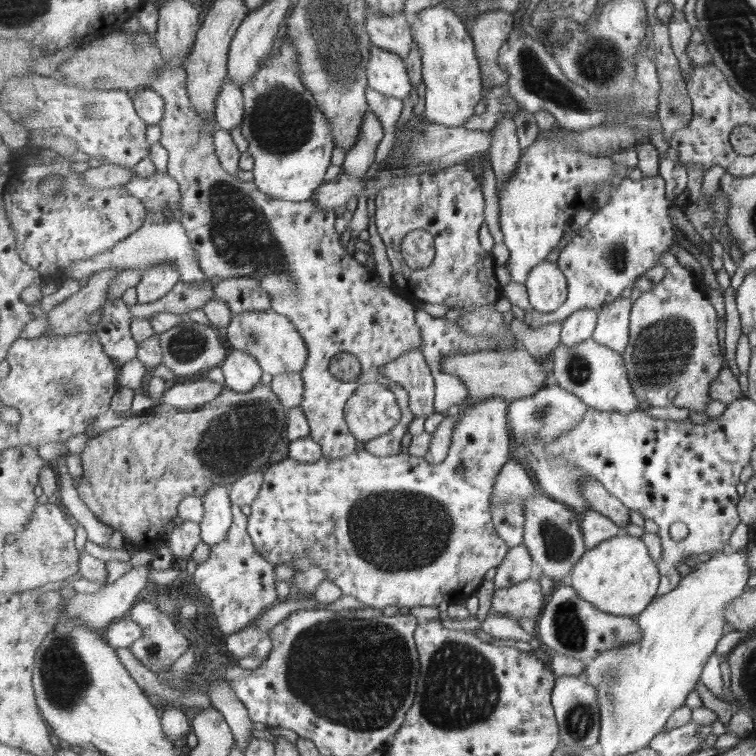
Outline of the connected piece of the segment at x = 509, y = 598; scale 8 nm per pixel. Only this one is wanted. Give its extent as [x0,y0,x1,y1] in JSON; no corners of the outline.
[490,578,546,618]

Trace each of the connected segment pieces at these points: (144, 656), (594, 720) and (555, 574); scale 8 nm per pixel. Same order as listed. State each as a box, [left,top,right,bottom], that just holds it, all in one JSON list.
[[128,600,189,672],[552,674,601,747],[524,494,586,583]]

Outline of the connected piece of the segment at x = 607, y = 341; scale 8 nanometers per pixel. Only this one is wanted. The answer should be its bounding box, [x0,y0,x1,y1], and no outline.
[592,298,631,355]

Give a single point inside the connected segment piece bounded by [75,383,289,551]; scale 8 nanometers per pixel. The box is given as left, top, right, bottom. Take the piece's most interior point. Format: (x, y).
(135, 476)

